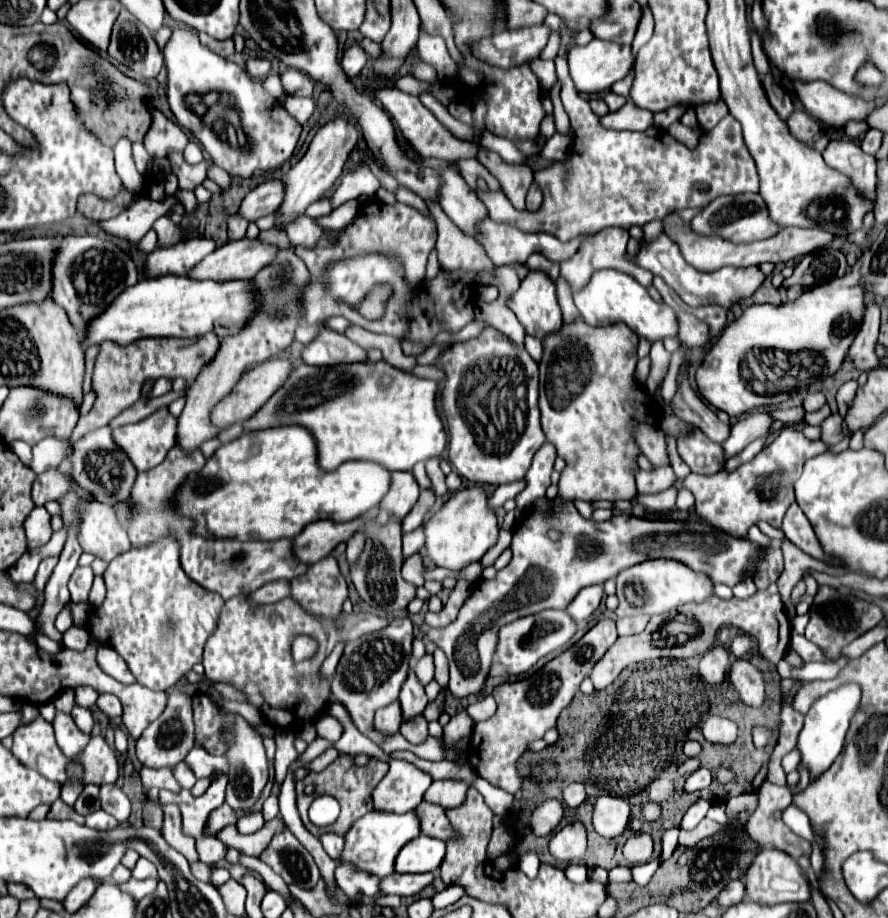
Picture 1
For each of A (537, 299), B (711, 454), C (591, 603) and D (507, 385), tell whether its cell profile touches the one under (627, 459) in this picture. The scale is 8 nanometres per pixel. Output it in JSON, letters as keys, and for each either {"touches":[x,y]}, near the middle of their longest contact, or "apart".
{"A":{"touches":[554,331]},"B":"apart","C":"apart","D":{"touches":[538,405]}}

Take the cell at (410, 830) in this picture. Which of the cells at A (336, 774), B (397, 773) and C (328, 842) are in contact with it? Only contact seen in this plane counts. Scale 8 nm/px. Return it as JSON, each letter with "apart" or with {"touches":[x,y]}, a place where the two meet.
{"A":{"touches":[354,821]},"B":{"touches":[391,812]},"C":{"touches":[342,848]}}

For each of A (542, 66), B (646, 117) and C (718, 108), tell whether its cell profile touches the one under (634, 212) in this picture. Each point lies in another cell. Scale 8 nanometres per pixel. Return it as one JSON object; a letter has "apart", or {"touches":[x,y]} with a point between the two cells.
{"A":{"touches":[555,68]},"B":{"touches":[621,129]},"C":{"touches":[715,126]}}

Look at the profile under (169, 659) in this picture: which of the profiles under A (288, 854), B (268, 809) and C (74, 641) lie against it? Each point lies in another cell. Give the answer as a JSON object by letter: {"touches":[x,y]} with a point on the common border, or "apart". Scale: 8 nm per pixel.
{"A":"apart","B":"apart","C":{"touches":[88,632]}}

